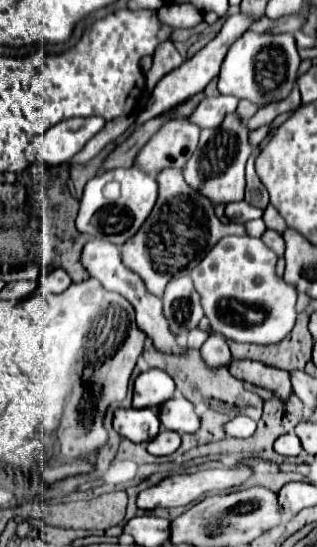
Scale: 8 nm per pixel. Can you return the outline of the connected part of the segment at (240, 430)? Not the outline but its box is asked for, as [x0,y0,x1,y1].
[226,415,256,437]

